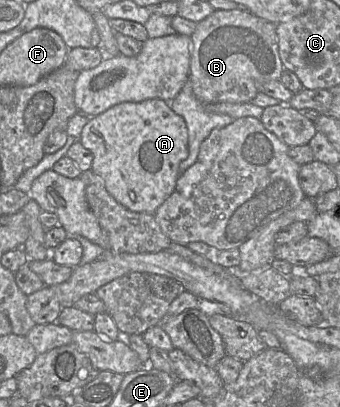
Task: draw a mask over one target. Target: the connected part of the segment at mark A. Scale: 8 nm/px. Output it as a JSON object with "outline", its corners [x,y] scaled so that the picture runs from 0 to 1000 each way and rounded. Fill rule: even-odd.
{"outline":[[[474,243],[329,260],[262,292],[232,346],[274,378],[271,420],[306,442],[321,477],[385,518],[441,526],[509,474],[526,405],[556,378],[541,292]]]}

